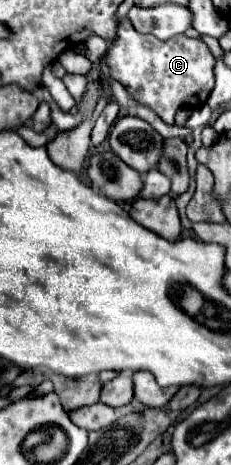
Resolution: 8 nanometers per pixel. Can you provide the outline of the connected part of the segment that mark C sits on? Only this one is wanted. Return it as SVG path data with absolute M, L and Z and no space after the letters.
M123 18L117 26L117 38L105 54L109 78L125 86L141 106L151 108L165 124L173 124L179 108L203 106L213 90L215 58L201 38L177 34L169 40L157 40L133 30L131 22Z

